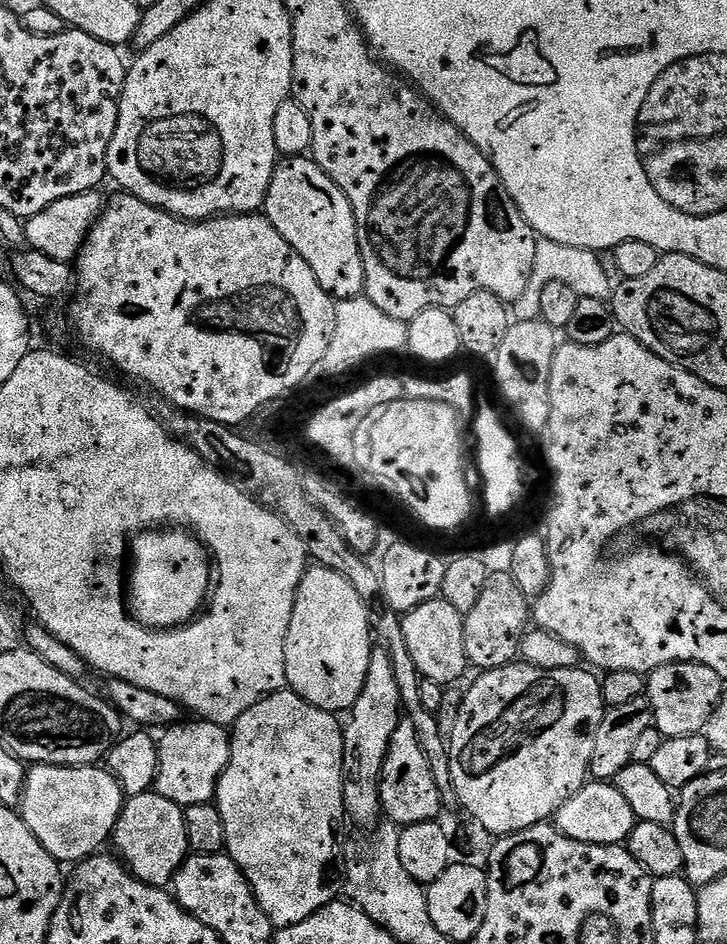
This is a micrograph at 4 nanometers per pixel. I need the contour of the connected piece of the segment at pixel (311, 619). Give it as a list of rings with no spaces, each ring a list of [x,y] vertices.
[[[309,567],[298,586],[294,602],[294,614],[290,618],[290,630],[286,634],[286,678],[287,687],[306,702],[333,714],[347,713],[358,702],[362,686],[366,682],[366,670],[370,670],[370,654],[374,647],[374,633],[369,605],[350,586],[342,574],[329,568]]]

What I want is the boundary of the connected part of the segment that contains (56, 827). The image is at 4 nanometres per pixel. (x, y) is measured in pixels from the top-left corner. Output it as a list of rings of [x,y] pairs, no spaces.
[[[37,764],[28,768],[28,777],[24,787],[22,819],[27,828],[42,842],[44,849],[55,860],[61,862],[79,862],[95,856],[101,851],[104,843],[112,840],[112,831],[124,809],[125,794],[120,789],[112,773],[104,766],[87,768],[59,768],[56,764]]]

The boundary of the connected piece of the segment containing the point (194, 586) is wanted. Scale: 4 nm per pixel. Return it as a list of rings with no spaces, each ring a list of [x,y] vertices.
[[[149,530],[131,541],[126,603],[132,619],[145,628],[178,628],[195,620],[201,615],[213,584],[210,553],[191,531]]]

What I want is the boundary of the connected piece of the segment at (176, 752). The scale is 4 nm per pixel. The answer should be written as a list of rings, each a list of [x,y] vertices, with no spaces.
[[[199,718],[171,725],[159,733],[158,774],[154,790],[170,798],[179,808],[189,808],[215,801],[218,782],[230,762],[232,738],[223,724],[212,724]]]

